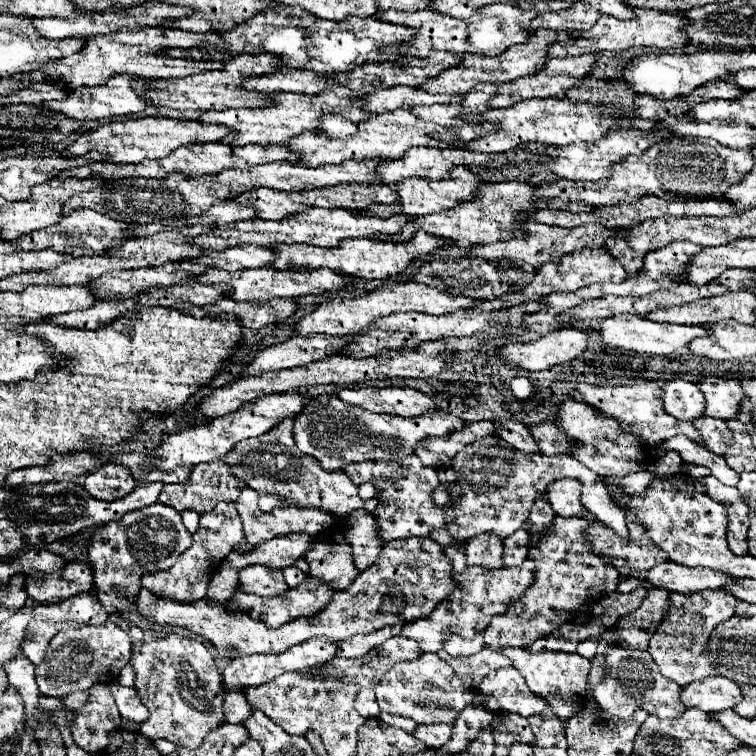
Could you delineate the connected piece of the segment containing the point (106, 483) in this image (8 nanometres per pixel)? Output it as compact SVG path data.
M104 464L84 480L84 488L98 500L118 500L136 488L132 474L122 464Z

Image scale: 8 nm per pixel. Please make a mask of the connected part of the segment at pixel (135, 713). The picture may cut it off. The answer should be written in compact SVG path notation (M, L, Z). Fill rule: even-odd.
M114 684L112 692L114 692L114 698L116 698L116 704L118 704L118 710L120 710L122 718L128 718L136 724L142 724L148 718L148 710L144 708L140 698L136 696L134 688Z

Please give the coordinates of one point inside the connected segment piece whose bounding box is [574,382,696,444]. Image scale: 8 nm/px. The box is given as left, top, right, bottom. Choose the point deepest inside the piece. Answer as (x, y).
(637, 408)

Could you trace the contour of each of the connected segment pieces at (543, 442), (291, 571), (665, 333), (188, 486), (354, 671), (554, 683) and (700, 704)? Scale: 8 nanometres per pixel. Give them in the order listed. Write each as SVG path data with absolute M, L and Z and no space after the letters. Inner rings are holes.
M542 422L542 424L532 424L526 426L528 432L532 434L532 438L536 440L538 448L542 454L546 456L554 456L556 452L568 452L568 448L572 448L572 440L568 440L564 436L564 432L554 432L554 424L552 422Z
M286 566L282 572L284 572L284 578L286 578L290 588L294 588L294 584L300 584L300 580L306 578L306 574L300 572L296 566Z
M618 314L600 320L598 340L612 348L624 348L640 354L662 354L662 356L676 356L682 352L690 340L698 336L706 336L708 332L702 326L682 326L682 324L658 324L652 320L644 320L632 314Z
M212 460L208 464L200 464L200 466L192 468L192 474L188 476L188 480L184 484L166 484L164 490L158 496L158 502L172 504L178 512L182 512L186 508L196 510L196 512L208 512L220 500L232 500L232 502L236 502L238 494L240 494L240 488L244 488L244 486L246 484L242 480L236 480L236 476L232 476L228 472L228 466L222 460Z
M394 636L390 640L386 640L382 646L374 648L372 652L368 652L366 656L360 656L360 658L352 658L352 660L344 660L344 658L338 658L334 656L332 658L332 666L320 666L320 668L310 668L306 672L316 672L316 670L322 670L322 674L328 674L328 676L334 676L336 680L342 680L340 684L344 684L344 680L352 680L358 688L374 688L374 684L400 660L412 660L416 656L420 656L420 648L416 642L404 638L404 636Z
M498 648L496 652L508 656L512 660L512 666L526 678L528 688L536 694L542 696L550 702L554 712L562 718L568 720L574 714L582 710L582 704L586 702L586 680L590 672L590 660L576 654L576 652L532 652L528 648Z
M710 676L682 686L680 700L686 708L700 708L702 712L720 712L734 708L742 698L740 686L722 676Z

